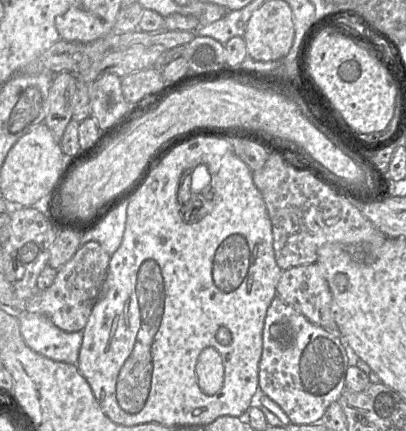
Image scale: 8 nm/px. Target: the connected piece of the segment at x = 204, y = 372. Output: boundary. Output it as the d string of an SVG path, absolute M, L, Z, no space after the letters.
M214 347L204 348L196 363L197 383L208 395L217 393L224 383L224 366L221 355Z

